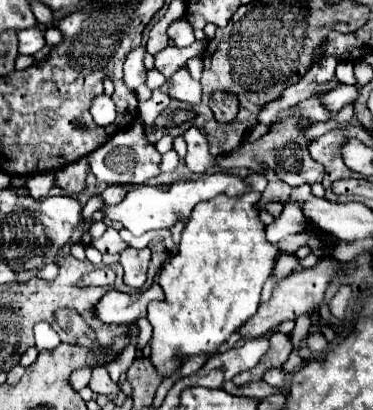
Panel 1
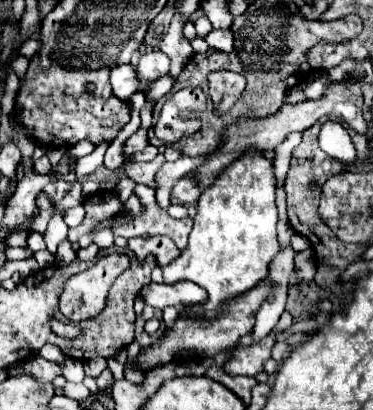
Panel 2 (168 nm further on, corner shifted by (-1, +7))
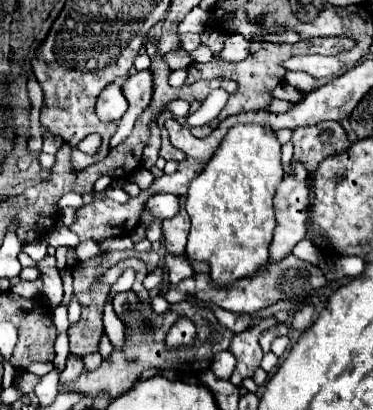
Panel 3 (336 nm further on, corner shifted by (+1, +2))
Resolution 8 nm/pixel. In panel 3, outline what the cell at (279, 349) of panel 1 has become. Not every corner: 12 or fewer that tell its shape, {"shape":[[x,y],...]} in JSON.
{"shape":[[274,317],[238,333],[230,345],[238,365],[230,381],[240,385],[260,367],[258,337],[278,325]]}

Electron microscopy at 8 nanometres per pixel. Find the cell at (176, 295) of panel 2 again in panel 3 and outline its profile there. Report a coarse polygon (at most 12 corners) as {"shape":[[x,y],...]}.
{"shape":[[294,255],[256,277],[216,287],[194,273],[162,283],[170,305],[192,297],[236,313],[258,313],[326,285],[318,265]]}

